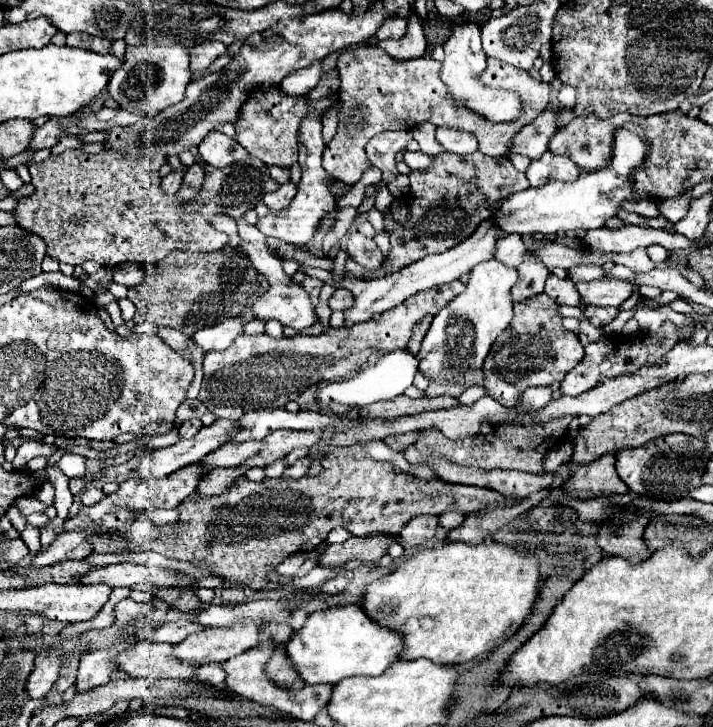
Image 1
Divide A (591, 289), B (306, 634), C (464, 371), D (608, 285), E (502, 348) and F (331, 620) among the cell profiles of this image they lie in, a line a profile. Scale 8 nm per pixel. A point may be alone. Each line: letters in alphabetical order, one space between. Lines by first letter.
A D
B F
C
E

